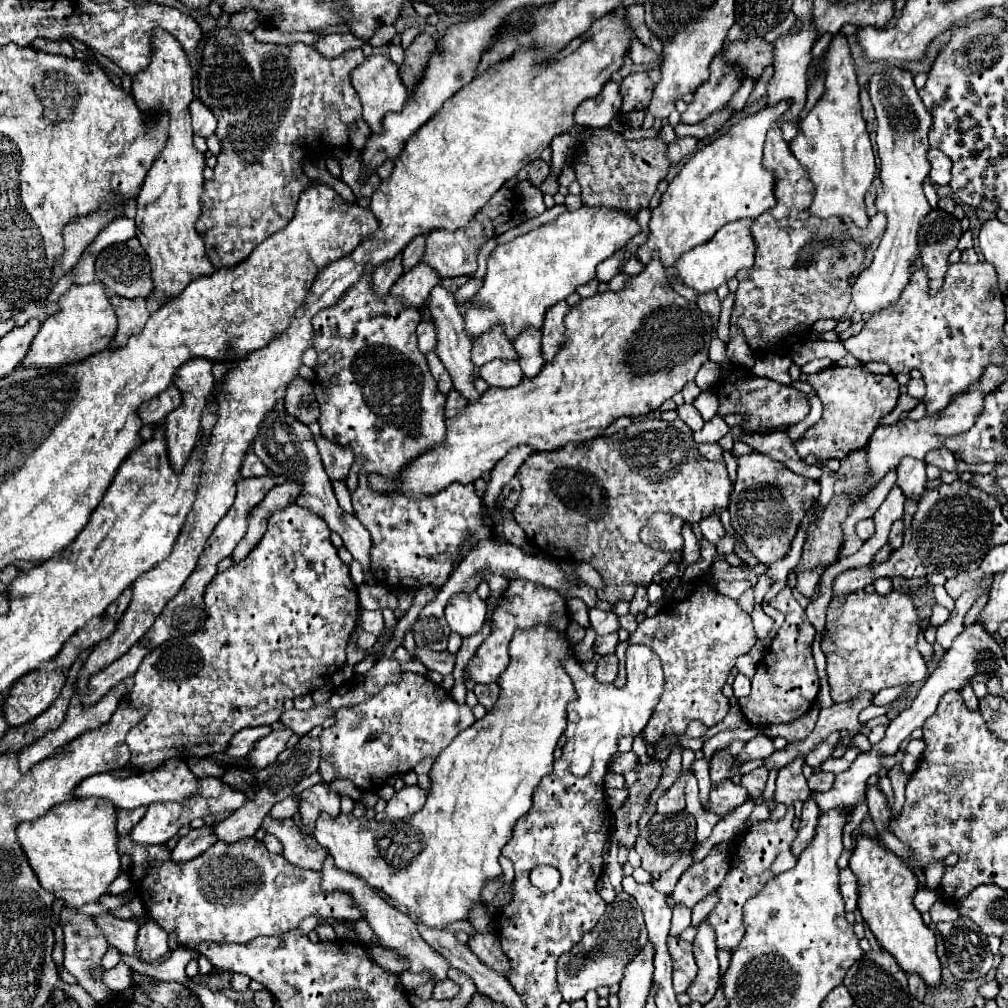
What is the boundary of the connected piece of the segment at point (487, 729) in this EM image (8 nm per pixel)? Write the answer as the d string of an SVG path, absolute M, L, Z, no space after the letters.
M545 624L545 626L531 626L527 630L515 630L511 642L509 642L509 666L507 670L499 676L497 684L499 684L499 698L495 702L495 706L491 710L487 710L487 714L477 720L473 726L469 726L467 730L463 730L463 734L459 734L459 738L455 738L455 742L451 742L445 750L439 752L439 758L435 760L431 772L429 772L429 778L431 778L431 788L429 788L429 794L427 794L427 802L425 806L415 812L413 816L405 818L405 820L367 820L365 816L363 818L355 818L353 814L339 814L339 816L329 816L329 814L321 814L315 822L315 830L313 830L313 838L325 846L329 850L329 854L335 858L335 866L341 868L341 870L347 870L347 872L353 872L353 874L359 874L361 878L367 880L367 884L371 888L377 888L377 890L383 890L389 898L393 898L395 902L403 904L409 908L409 912L415 912L419 916L421 922L425 922L427 926L431 928L437 928L437 930L443 930L449 922L455 922L455 920L465 920L471 906L479 904L481 902L481 888L485 884L485 880L489 878L495 878L501 874L501 866L499 866L499 856L501 856L501 850L503 846L509 842L511 838L511 832L513 832L513 826L515 822L525 816L531 808L531 796L533 796L533 790L535 786L541 782L543 776L551 774L553 770L553 750L557 746L557 740L559 736L563 734L565 730L565 724L567 724L567 704L571 700L577 698L575 694L575 688L573 688L573 682L569 678L569 674L565 672L563 668L563 660L567 658L573 658L573 644L567 640L565 634L561 634L557 628L553 628L551 624Z

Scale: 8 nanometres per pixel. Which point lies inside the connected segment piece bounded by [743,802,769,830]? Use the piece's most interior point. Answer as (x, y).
(760, 812)

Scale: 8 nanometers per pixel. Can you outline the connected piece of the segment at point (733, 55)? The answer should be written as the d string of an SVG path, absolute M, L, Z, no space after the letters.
M751 38L747 42L729 42L723 48L723 54L729 62L743 66L745 76L759 78L763 68L773 64L773 44L763 38Z

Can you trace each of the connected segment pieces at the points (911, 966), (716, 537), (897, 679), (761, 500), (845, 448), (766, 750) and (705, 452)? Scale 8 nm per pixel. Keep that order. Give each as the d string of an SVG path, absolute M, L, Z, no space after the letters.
M869 834L857 836L849 868L857 876L859 912L881 948L889 952L907 974L919 974L927 986L939 986L941 964L935 954L935 932L925 926L921 914L913 906L913 896L919 890L919 880L913 870Z
M717 514L709 516L709 518L703 518L703 522L699 522L701 526L701 532L703 536L711 542L711 544L717 544L723 536L725 536L725 528L721 524L721 518Z
M857 590L845 598L835 598L833 602L829 602L827 608L827 632L829 636L823 644L823 652L827 656L827 680L833 702L847 702L863 690L877 694L883 688L919 682L927 676L925 660L917 650L919 616L911 598L903 592L891 592L887 596L879 596L875 592L867 594L865 590Z
M759 452L741 456L737 460L737 482L729 502L731 526L761 564L773 564L787 556L797 526L805 518L805 504L811 504L819 496L819 490L819 482L797 476L781 462Z
M833 366L817 374L809 374L807 380L823 402L821 420L807 430L803 442L795 444L799 458L803 458L803 462L807 464L817 464L819 460L829 460L829 458L843 460L849 452L865 448L879 420L895 408L899 398L899 382L893 374L879 376L865 370L863 366L859 368Z
M757 734L755 738L751 738L745 748L737 754L739 762L749 762L749 760L759 760L759 758L767 758L775 752L773 748L773 740L767 738L765 734Z
M699 444L699 454L707 460L723 462L723 448L719 444Z

